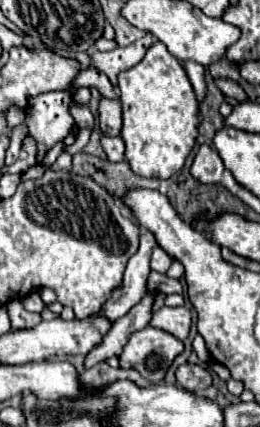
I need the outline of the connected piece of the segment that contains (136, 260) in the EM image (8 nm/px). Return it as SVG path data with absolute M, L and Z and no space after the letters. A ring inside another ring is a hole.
M142 231L140 235L140 249L130 257L122 285L112 291L112 295L106 299L106 303L100 307L98 315L106 315L110 323L118 321L142 295L146 295L146 279L150 275L150 255L156 247L156 239L150 231Z

